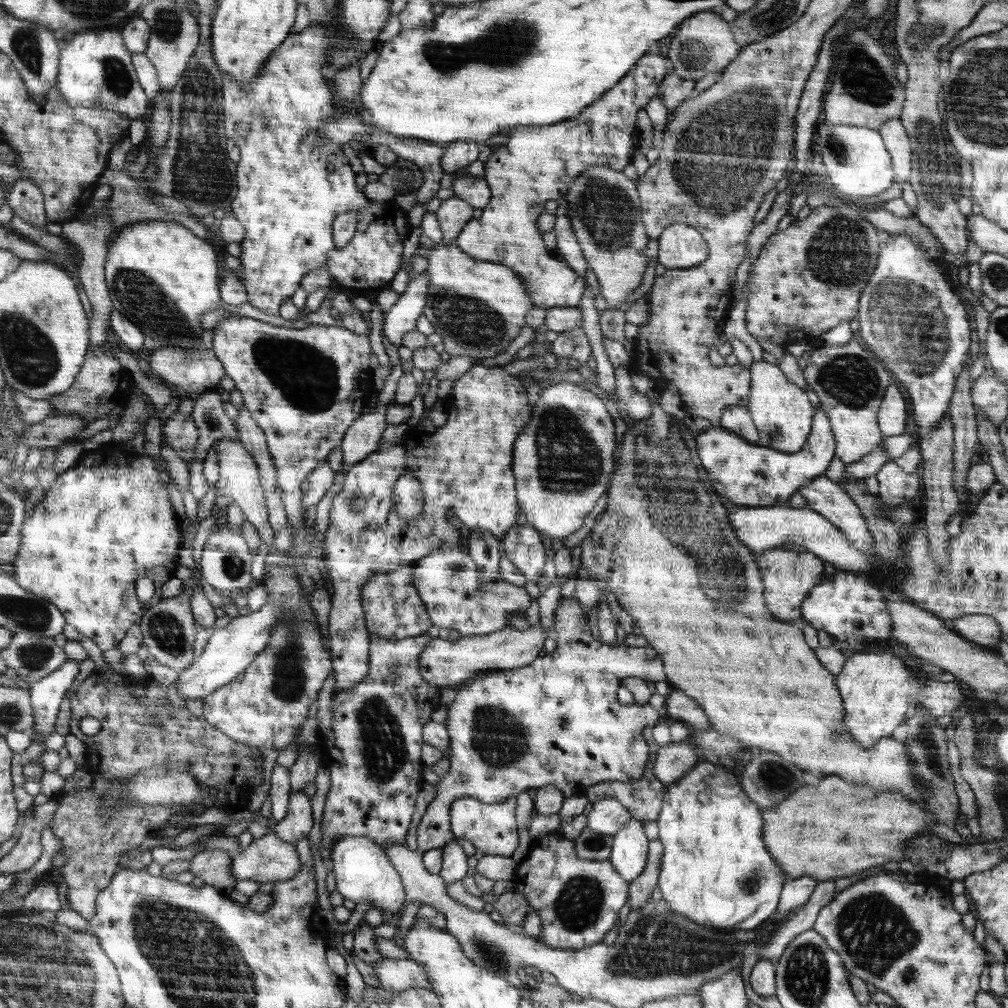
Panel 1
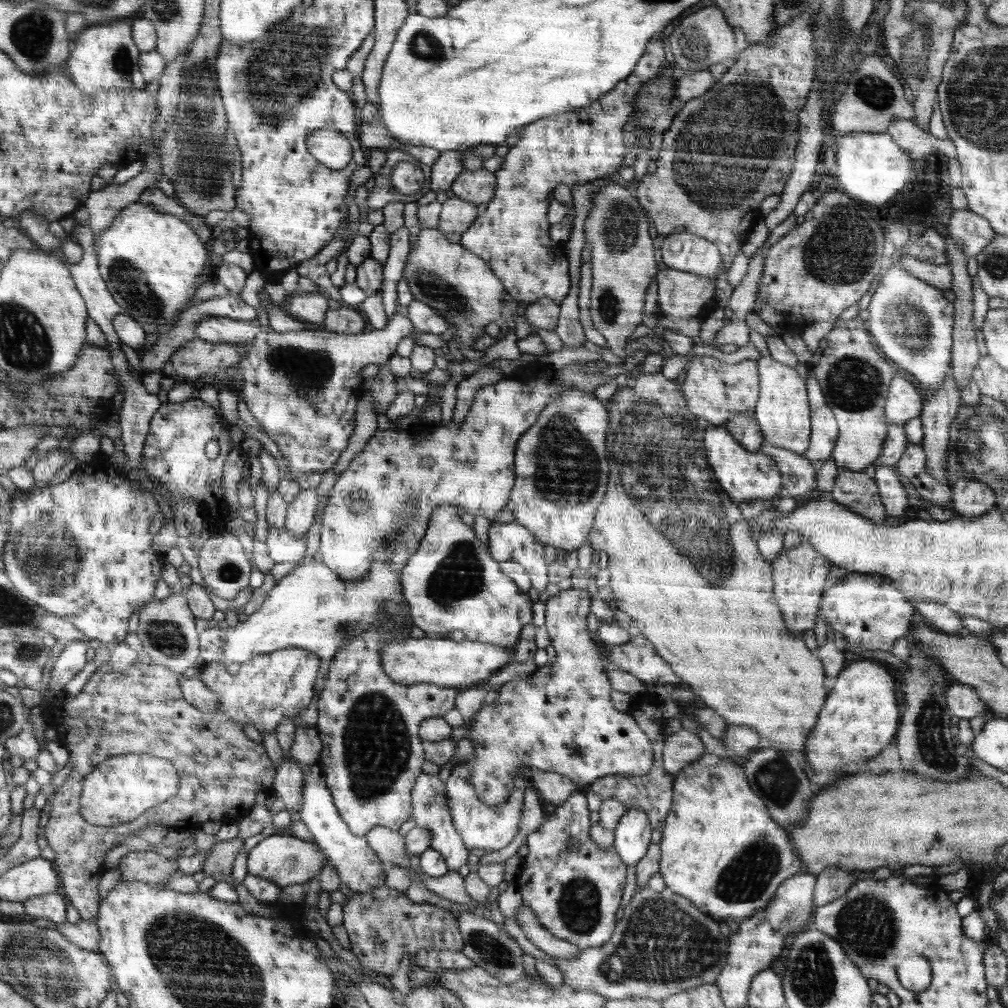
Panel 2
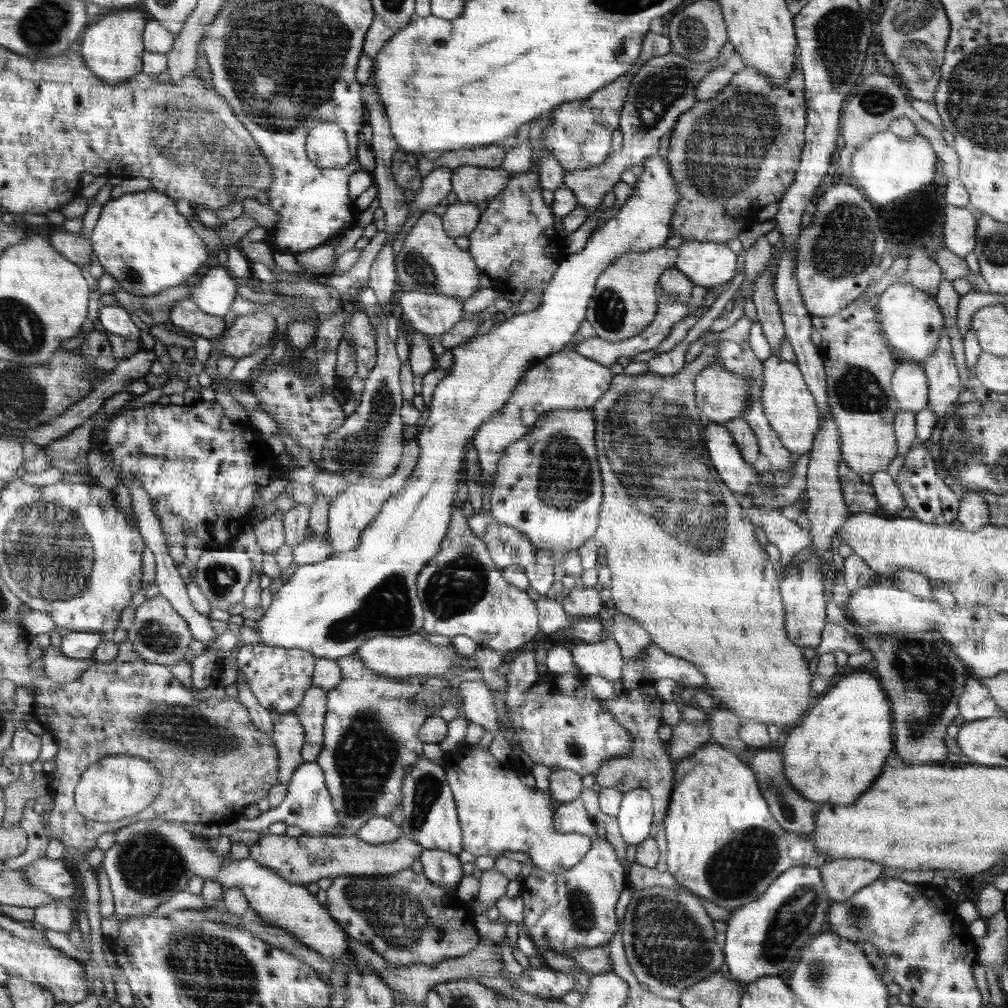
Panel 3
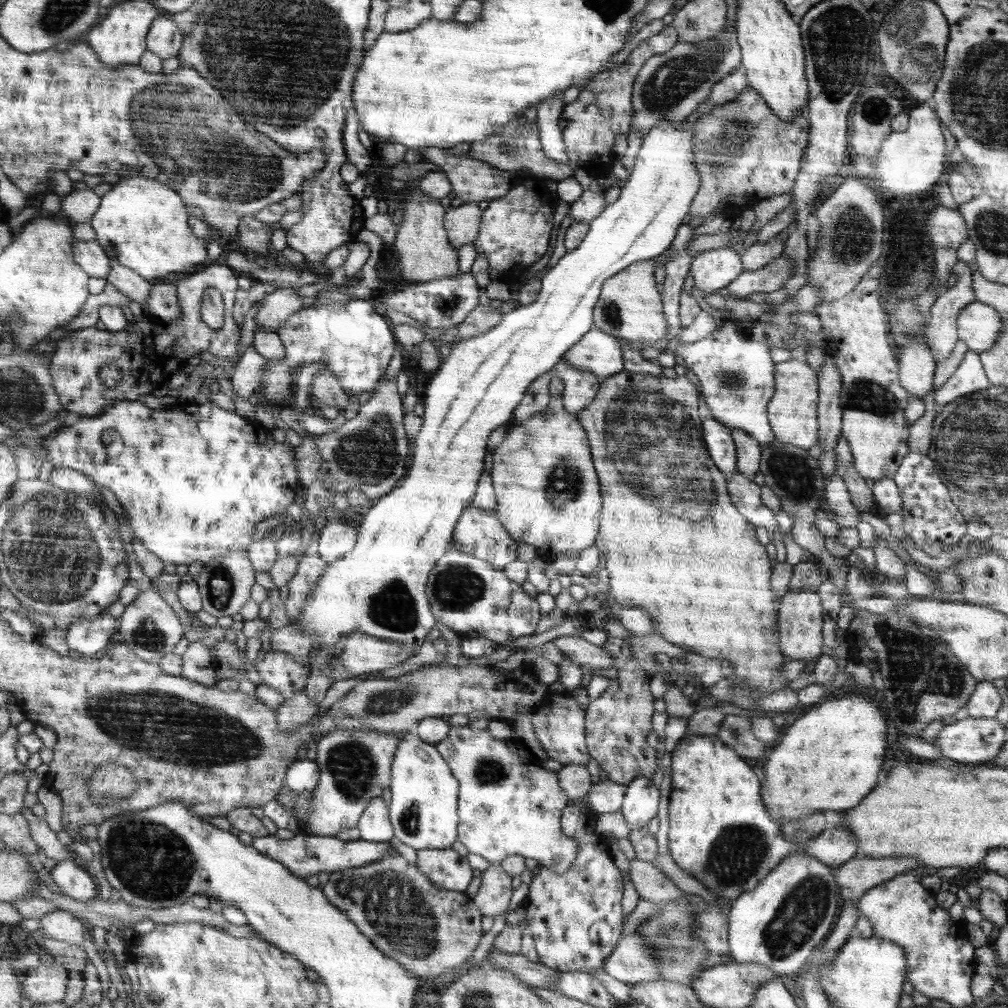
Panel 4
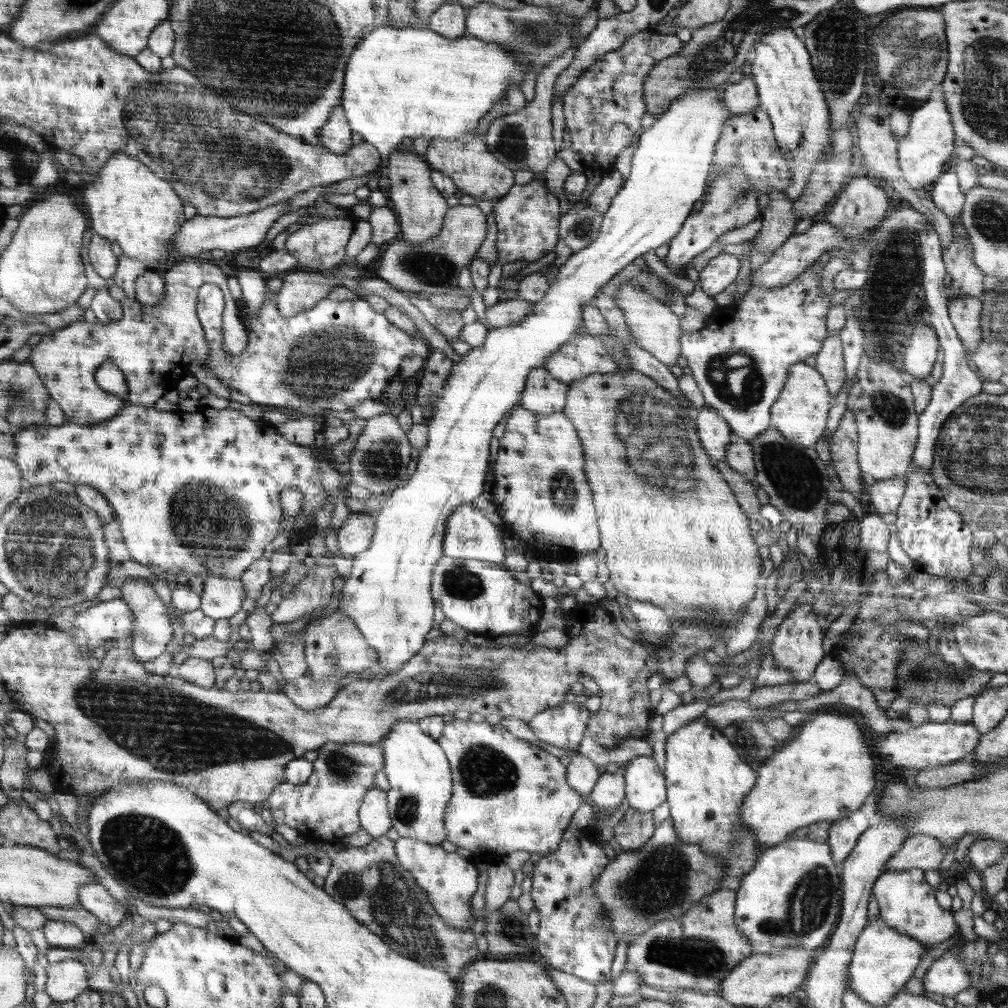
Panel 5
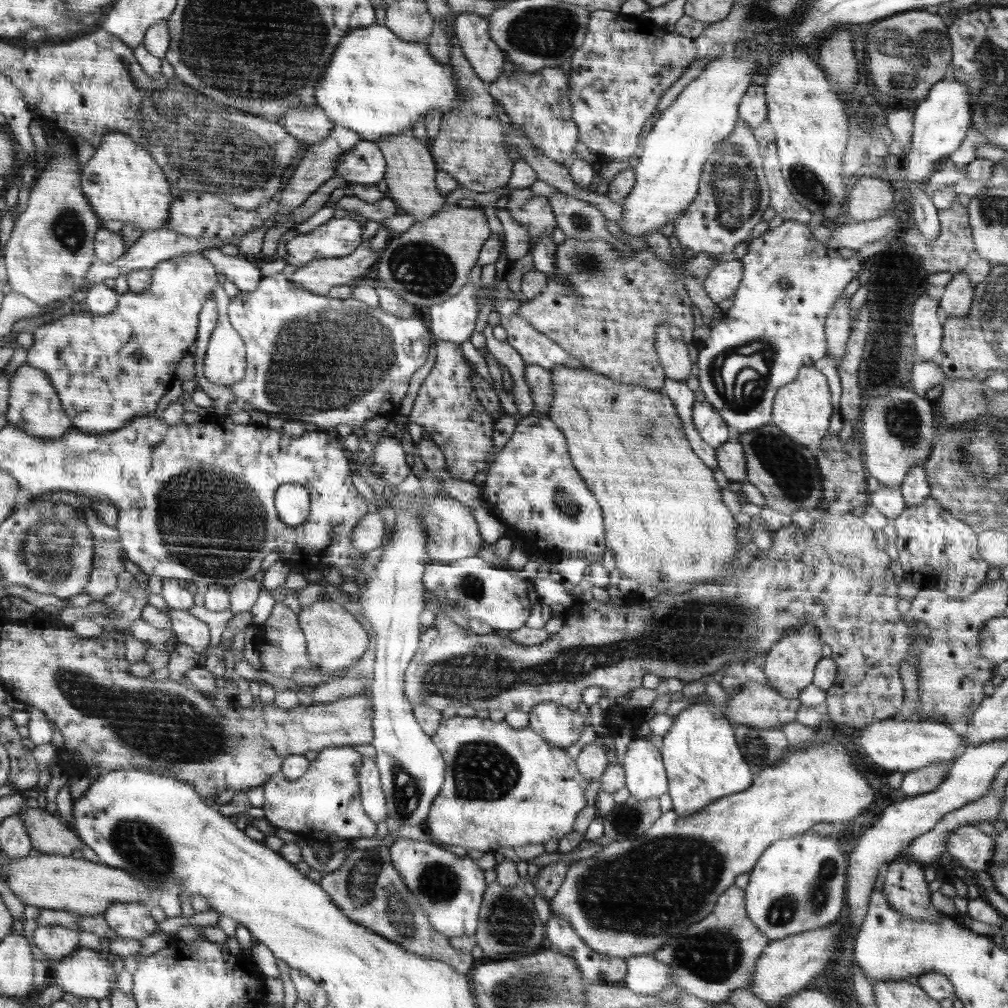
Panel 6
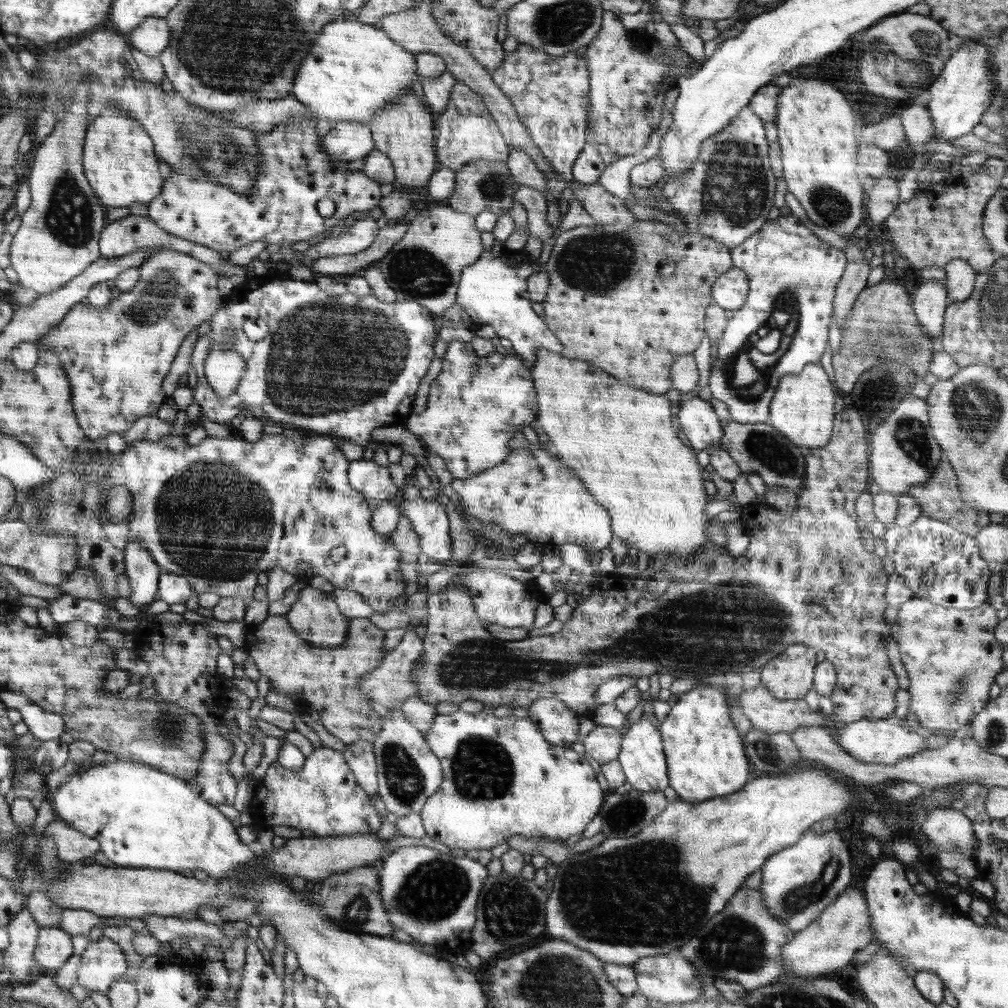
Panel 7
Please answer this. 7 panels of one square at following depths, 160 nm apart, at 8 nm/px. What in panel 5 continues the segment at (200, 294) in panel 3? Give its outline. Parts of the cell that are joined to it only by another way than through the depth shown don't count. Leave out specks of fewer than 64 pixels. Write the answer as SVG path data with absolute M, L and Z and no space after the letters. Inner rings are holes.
M196 257L181 258L176 263L167 265L161 270L164 282L166 282L164 296L160 302L152 306L141 303L136 299L126 297L121 301L123 310L119 321L108 323L87 322L84 319L73 322L61 329L54 329L42 335L42 339L34 346L30 362L36 367L38 376L47 388L48 394L54 399L64 411L70 423L82 423L83 425L94 425L105 423L114 418L125 408L126 403L142 406L154 406L156 400L160 400L171 390L176 389L178 380L182 378L186 366L196 358L206 358L208 343L204 337L203 326L197 317L197 292L203 284L217 284L223 292L225 300L224 326L222 330L230 330L230 338L224 338L224 350L231 356L238 356L248 344L248 334L239 319L239 308L234 301L226 284L226 266L218 268L218 264L200 262ZM104 362L113 362L126 377L127 392L124 398L102 390L96 382L96 371Z

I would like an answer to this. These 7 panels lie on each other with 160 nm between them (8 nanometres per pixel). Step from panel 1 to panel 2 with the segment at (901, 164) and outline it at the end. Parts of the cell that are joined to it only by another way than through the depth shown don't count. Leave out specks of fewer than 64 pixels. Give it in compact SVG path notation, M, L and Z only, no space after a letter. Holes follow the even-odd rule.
M910 120L893 121L886 133L891 135L891 138L909 154L911 159L940 155L943 158L949 157L957 161L957 152L950 138L938 140L931 134L926 134L924 130L920 130Z

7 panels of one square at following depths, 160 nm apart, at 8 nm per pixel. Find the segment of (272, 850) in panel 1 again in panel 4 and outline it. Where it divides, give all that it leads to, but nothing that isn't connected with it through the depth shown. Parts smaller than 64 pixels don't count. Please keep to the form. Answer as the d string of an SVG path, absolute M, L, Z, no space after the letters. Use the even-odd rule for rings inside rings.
M300 833L289 840L277 838L275 834L264 834L253 839L252 846L270 858L280 861L292 873L300 877L317 874L322 870L331 873L342 869L370 865L379 861L384 855L388 855L388 852L398 853L389 841L370 842L362 838L354 841L342 841L336 836L318 836L304 833Z

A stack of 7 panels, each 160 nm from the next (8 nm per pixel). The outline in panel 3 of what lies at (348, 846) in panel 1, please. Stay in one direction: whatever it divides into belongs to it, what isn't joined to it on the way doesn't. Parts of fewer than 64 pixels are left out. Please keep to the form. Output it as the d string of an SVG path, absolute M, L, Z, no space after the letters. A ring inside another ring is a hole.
M316 761L303 762L300 766L297 766L296 770L293 770L292 778L287 785L287 793L284 800L277 807L272 807L268 809L267 812L262 812L262 814L260 814L258 818L254 818L254 820L244 820L245 817L243 816L242 820L239 820L240 828L249 831L267 831L270 824L274 824L274 822L284 822L287 826L297 826L310 835L330 835L330 832L338 827L342 827L340 819L338 819L338 815L336 815L335 806L332 804L331 794L328 792L323 770L318 766Z

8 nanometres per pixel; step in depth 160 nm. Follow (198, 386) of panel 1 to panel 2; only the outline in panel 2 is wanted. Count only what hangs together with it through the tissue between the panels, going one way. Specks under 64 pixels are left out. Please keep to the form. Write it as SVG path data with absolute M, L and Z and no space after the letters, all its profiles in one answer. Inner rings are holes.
M196 338L179 348L169 362L179 378L195 381L202 374L214 374L236 366L244 353L238 345L212 344Z

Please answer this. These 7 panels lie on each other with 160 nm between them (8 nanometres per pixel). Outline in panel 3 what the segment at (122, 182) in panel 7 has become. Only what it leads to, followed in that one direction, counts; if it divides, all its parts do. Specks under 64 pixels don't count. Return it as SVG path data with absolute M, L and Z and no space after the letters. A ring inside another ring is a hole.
M155 189L130 192L107 202L89 240L104 270L119 282L118 290L145 297L189 282L208 258L206 245L189 220L179 213L174 199Z

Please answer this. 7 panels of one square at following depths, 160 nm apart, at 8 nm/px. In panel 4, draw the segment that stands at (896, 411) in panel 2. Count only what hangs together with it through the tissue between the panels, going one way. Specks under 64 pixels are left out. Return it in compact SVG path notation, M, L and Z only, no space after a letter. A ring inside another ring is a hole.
M924 339L911 340L901 347L899 378L910 396L922 397L933 387L935 360Z

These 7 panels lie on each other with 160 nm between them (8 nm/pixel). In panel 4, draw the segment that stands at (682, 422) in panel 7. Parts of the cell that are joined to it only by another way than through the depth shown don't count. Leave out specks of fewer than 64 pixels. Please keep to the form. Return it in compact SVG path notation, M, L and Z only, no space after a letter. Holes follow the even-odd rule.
M709 415L704 419L703 425L704 438L707 439L707 449L712 460L731 479L731 476L738 473L736 468L738 451L735 449L731 428Z

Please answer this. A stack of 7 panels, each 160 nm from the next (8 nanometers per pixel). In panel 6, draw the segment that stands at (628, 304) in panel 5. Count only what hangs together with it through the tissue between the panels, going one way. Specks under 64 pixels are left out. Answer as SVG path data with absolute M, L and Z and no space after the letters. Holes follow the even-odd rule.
M670 324L657 326L655 344L661 361L662 371L667 377L686 380L692 370L688 348L683 340L673 340L669 334Z

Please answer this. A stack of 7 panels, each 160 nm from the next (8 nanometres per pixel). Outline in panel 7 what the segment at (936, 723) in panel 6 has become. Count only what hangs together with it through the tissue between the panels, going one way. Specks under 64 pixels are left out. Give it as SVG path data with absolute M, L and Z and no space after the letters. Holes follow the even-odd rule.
M863 719L862 721L849 722L848 724L838 726L830 725L830 727L837 743L839 744L839 748L845 750L850 756L867 763L894 764L895 762L902 761L903 758L914 756L916 753L928 749L927 746L925 746L925 736L926 732L928 732L929 735L929 730L923 728L921 728L921 730L909 730L909 728L906 728L900 722L896 722L895 720Z

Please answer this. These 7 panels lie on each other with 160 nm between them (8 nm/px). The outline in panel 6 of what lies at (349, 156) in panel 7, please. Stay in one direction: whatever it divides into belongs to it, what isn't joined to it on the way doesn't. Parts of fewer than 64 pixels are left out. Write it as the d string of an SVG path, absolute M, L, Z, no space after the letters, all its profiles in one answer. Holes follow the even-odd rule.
M334 125L334 128L332 128L332 132L330 132L330 136L328 136L328 138L324 138L320 142L310 144L307 153L299 162L298 167L296 167L296 170L294 171L294 174L292 177L290 177L290 181L288 181L286 189L283 190L281 194L281 200L279 204L283 208L281 208L279 211L281 213L290 213L293 212L297 207L302 206L309 196L317 192L318 188L320 188L323 183L333 177L333 174L335 174L335 166L337 166L337 162L335 161L337 160L337 156L339 156L339 154L343 154L343 152L346 152L351 148L354 148L360 141L361 137L359 136L358 132L354 132L354 130L350 130L342 126Z

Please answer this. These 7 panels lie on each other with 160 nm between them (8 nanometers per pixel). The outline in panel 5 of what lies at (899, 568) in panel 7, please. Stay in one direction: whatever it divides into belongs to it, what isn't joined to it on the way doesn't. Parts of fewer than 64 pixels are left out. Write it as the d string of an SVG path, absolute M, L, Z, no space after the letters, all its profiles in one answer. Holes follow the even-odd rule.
M915 468L906 474L905 480L907 485L895 524L902 550L914 563L914 571L966 582L973 566L970 560L973 532L969 524L943 499L930 472Z

